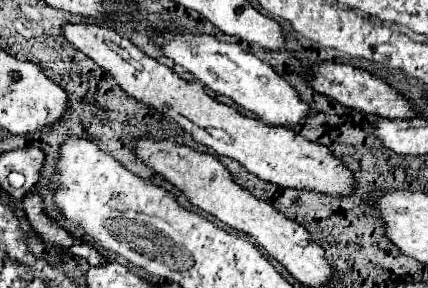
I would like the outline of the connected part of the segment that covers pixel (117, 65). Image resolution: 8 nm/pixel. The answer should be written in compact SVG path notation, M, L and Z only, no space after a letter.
M82 22L64 26L64 34L80 52L84 52L104 70L108 70L126 94L174 118L188 134L192 134L196 142L240 162L248 172L256 174L258 178L274 182L282 188L308 188L330 196L352 192L352 172L342 162L336 162L336 158L332 158L332 152L326 146L308 142L290 128L268 126L262 120L246 118L234 108L212 100L198 82L182 80L168 66L146 56L130 40L122 38L112 28Z

